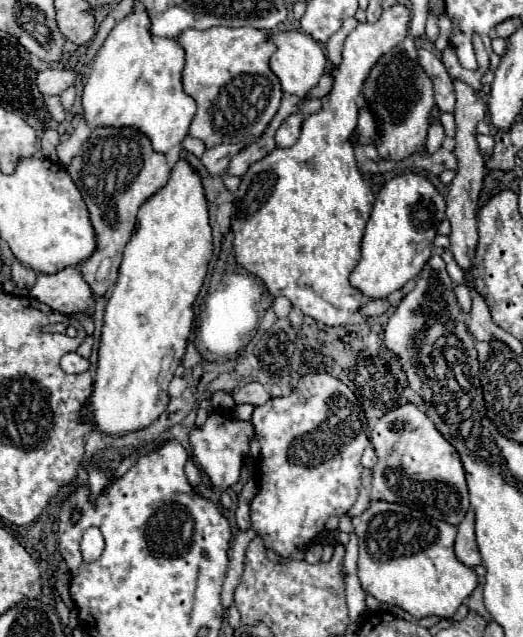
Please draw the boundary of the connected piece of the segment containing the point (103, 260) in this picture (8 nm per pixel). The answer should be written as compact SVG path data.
M99 127L83 145L83 153L73 159L71 167L67 167L67 173L83 195L97 239L95 253L81 261L77 269L89 283L93 295L101 297L117 283L123 249L133 235L139 207L165 187L171 169L165 161L165 155L151 151L149 139L139 135L139 131L125 127Z

